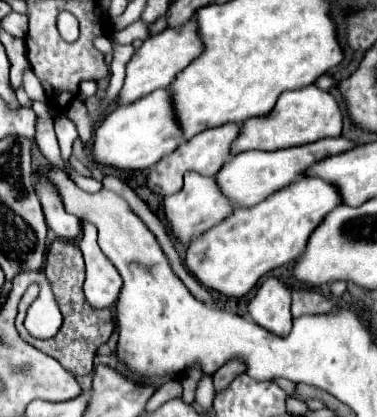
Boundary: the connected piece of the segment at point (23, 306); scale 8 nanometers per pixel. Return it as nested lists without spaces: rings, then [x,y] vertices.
[[[57,238],[49,250],[47,250],[47,262],[45,262],[45,274],[53,286],[53,294],[57,298],[57,304],[61,308],[63,314],[63,326],[61,330],[49,338],[49,340],[35,340],[27,332],[24,326],[26,312],[28,307],[37,298],[39,294],[39,287],[36,283],[30,285],[26,293],[22,297],[16,317],[16,328],[20,336],[29,344],[33,344],[37,350],[55,356],[55,360],[59,360],[67,370],[71,370],[75,376],[87,376],[93,370],[93,356],[97,352],[97,348],[101,344],[105,344],[113,330],[115,330],[115,320],[113,320],[113,312],[111,308],[91,308],[85,300],[83,294],[83,280],[85,280],[85,264],[83,264],[83,256],[81,250],[77,248],[75,242],[65,242],[61,238]]]

